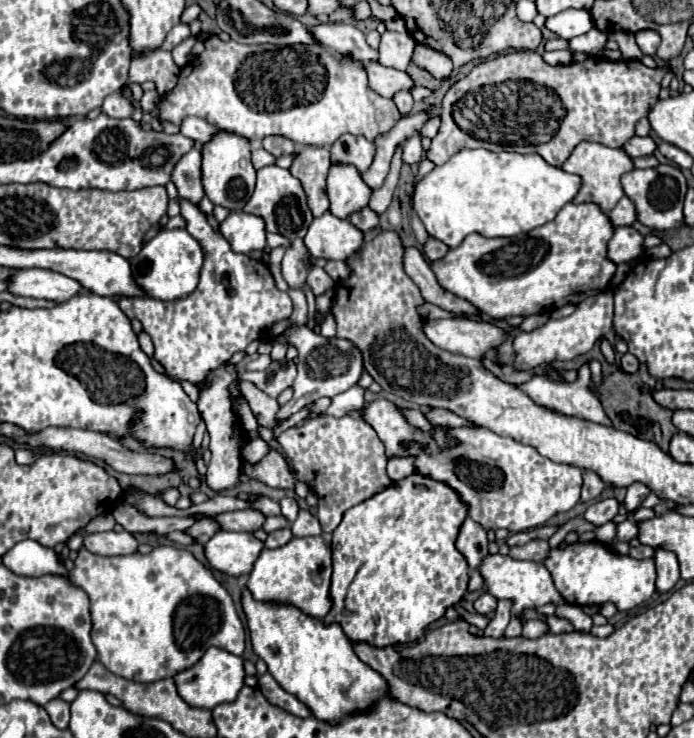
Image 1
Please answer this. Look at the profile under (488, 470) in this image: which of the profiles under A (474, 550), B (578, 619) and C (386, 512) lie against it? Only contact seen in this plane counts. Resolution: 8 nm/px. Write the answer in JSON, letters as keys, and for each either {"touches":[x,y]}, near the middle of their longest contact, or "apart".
{"A":{"touches":[478,523]},"B":"apart","C":{"touches":[449,487]}}

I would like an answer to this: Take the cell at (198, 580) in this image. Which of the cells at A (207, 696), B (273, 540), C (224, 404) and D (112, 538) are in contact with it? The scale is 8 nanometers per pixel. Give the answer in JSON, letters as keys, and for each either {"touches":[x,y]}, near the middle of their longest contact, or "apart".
{"A":{"touches":[204,653]},"B":"apart","C":"apart","D":{"touches":[107,555]}}

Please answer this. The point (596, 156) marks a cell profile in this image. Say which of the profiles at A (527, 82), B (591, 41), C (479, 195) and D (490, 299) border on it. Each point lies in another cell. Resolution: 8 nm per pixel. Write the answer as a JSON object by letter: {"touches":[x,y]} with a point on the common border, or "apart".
{"A":{"touches":[593,141]},"B":"apart","C":{"touches":[578,176]},"D":{"touches":[591,202]}}

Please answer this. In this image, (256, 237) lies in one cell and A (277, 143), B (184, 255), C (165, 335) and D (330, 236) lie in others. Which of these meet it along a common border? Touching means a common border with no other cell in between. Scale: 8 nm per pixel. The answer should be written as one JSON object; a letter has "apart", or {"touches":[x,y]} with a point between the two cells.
{"A":"apart","B":"apart","C":{"touches":[231,246]},"D":"apart"}

